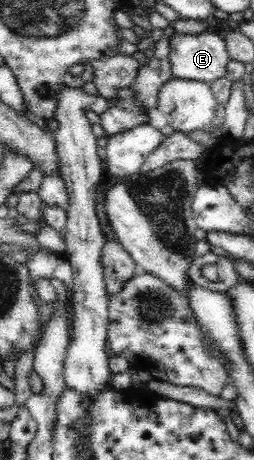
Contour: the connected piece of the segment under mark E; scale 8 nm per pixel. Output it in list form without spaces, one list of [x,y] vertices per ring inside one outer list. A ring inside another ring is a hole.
[[[211,29],[202,31],[198,35],[193,33],[177,32],[168,37],[169,63],[174,78],[197,80],[208,84],[220,79],[226,74],[226,65],[229,63],[227,49],[222,36]]]

